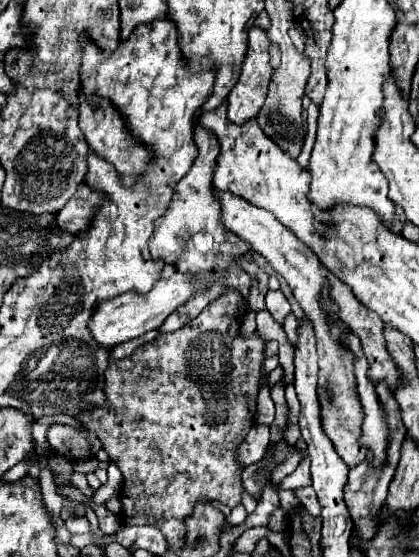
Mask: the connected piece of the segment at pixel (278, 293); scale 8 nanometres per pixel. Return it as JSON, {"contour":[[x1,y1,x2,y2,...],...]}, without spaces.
{"contour":[[268,290,266,294,266,308,272,312,274,320,282,324,284,316,290,312,290,304,286,300,286,296,282,294,282,290]]}

